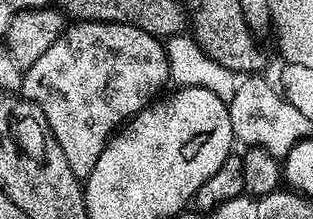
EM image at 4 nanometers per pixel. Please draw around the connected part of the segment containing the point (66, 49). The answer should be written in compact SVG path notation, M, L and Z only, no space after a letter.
M73 21L56 37L54 44L34 60L32 67L23 71L22 94L42 108L42 116L46 116L48 127L54 132L62 152L66 152L74 176L87 180L90 172L94 172L94 164L98 164L98 156L102 156L108 146L108 139L149 106L169 82L168 51L161 39L126 24Z

